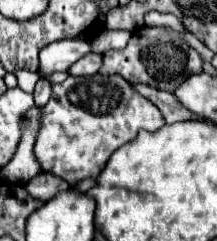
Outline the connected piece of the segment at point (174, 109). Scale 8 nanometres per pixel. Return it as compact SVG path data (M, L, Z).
M131 84L137 92L141 92L141 96L149 98L163 114L165 122L167 124L173 124L173 122L179 122L179 120L191 120L191 118L197 118L193 114L189 114L189 110L181 108L175 100L175 96L171 92L165 92L165 90L157 90L157 88L151 88L151 86L145 86L145 84Z

